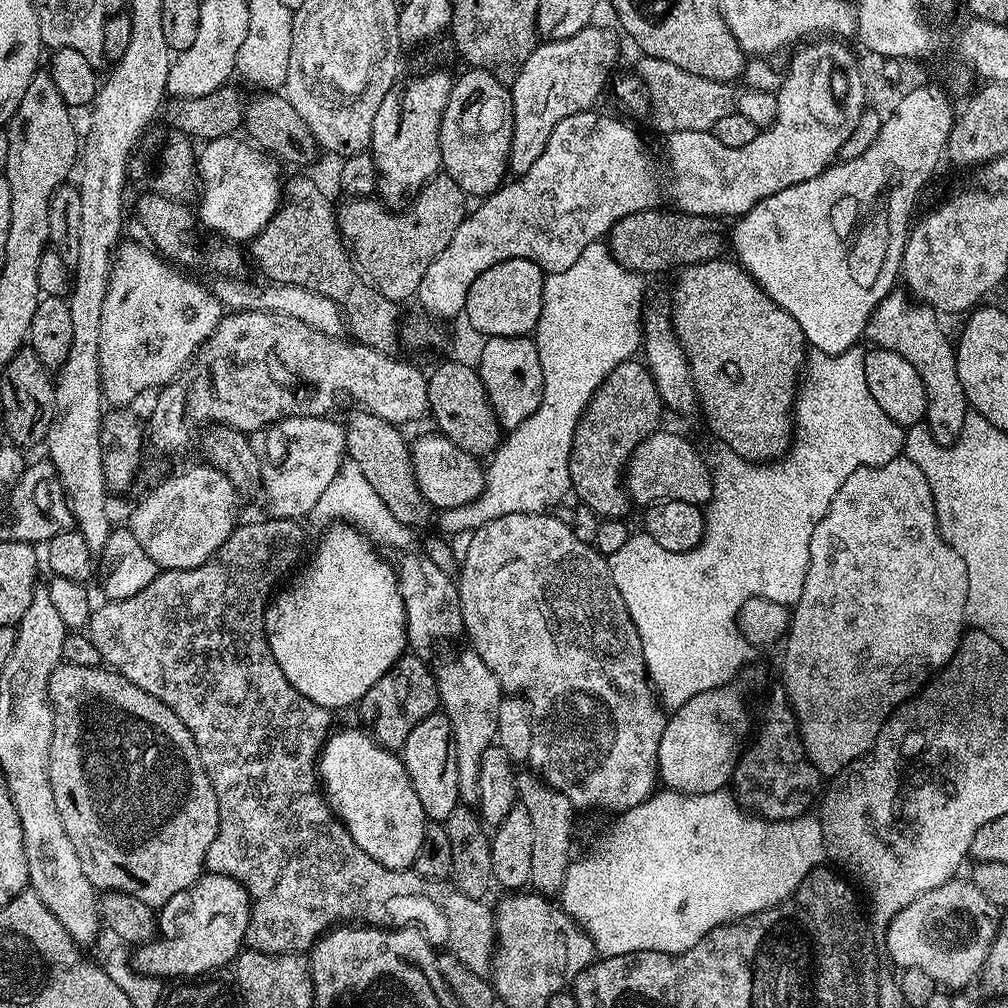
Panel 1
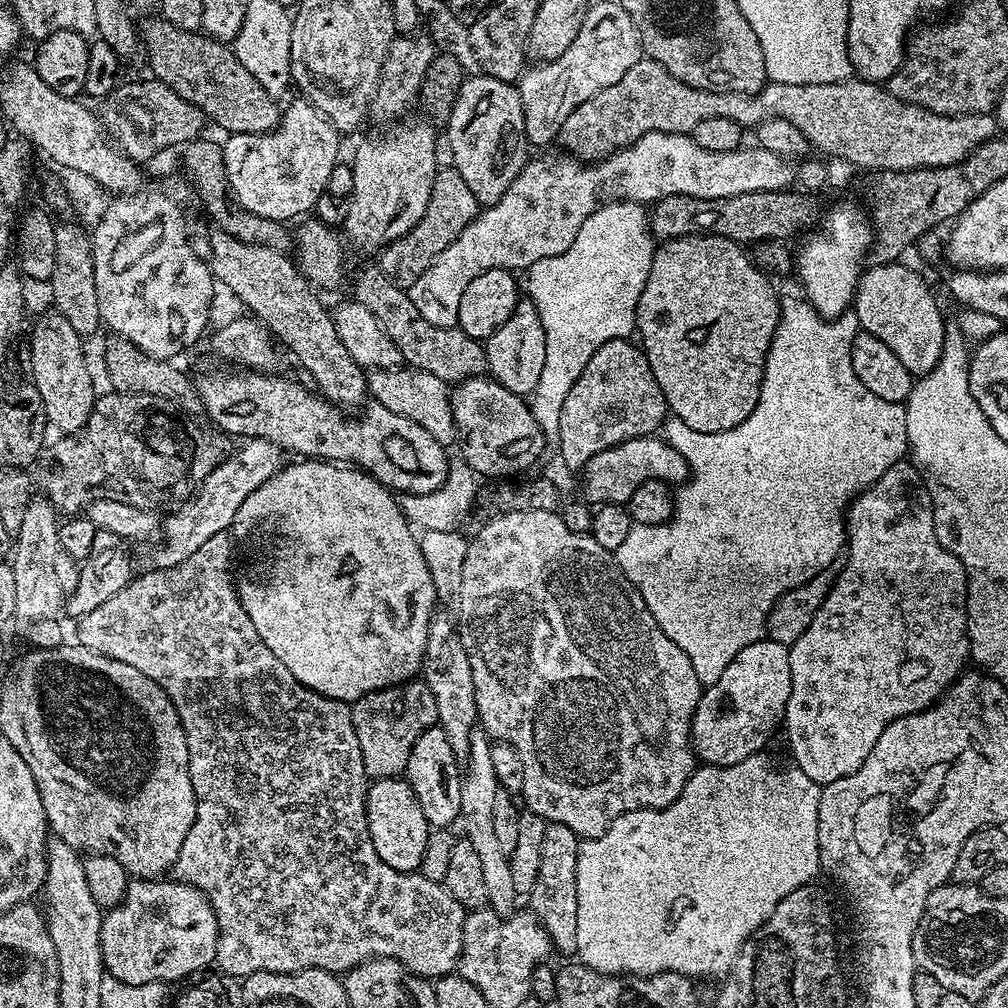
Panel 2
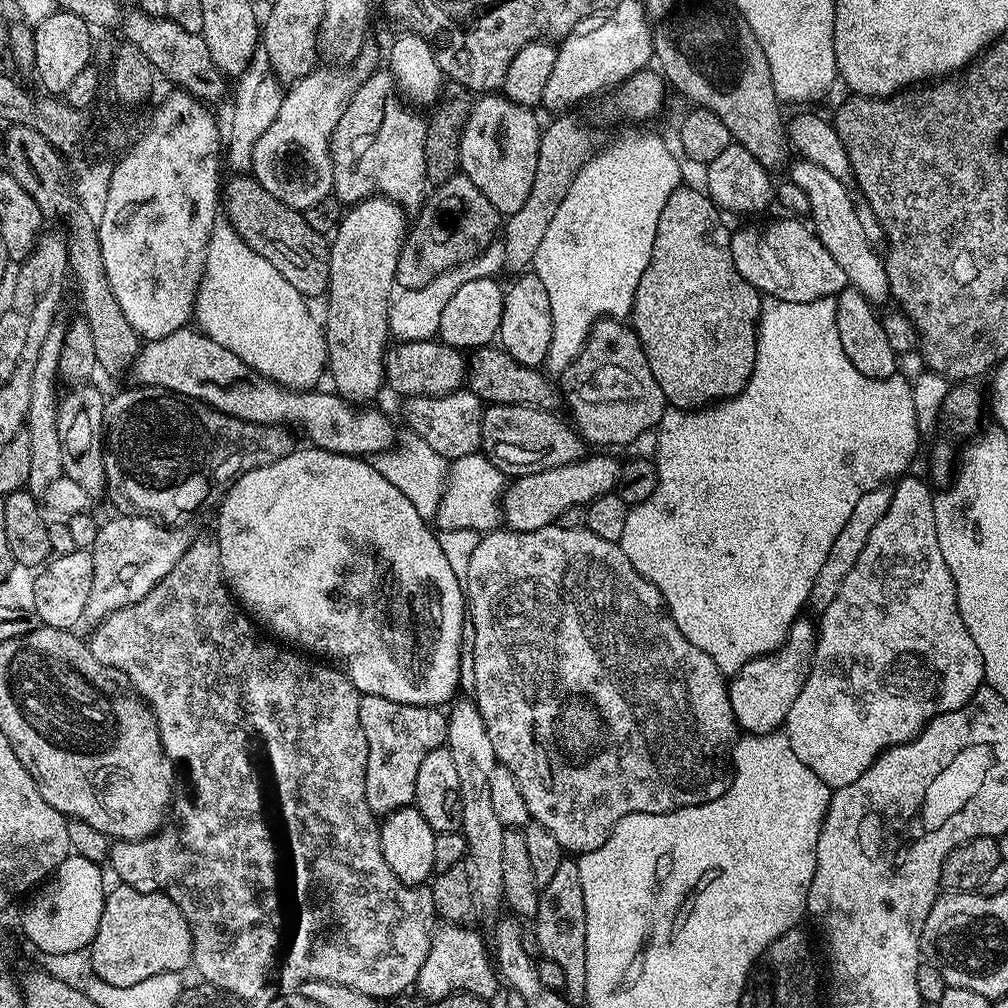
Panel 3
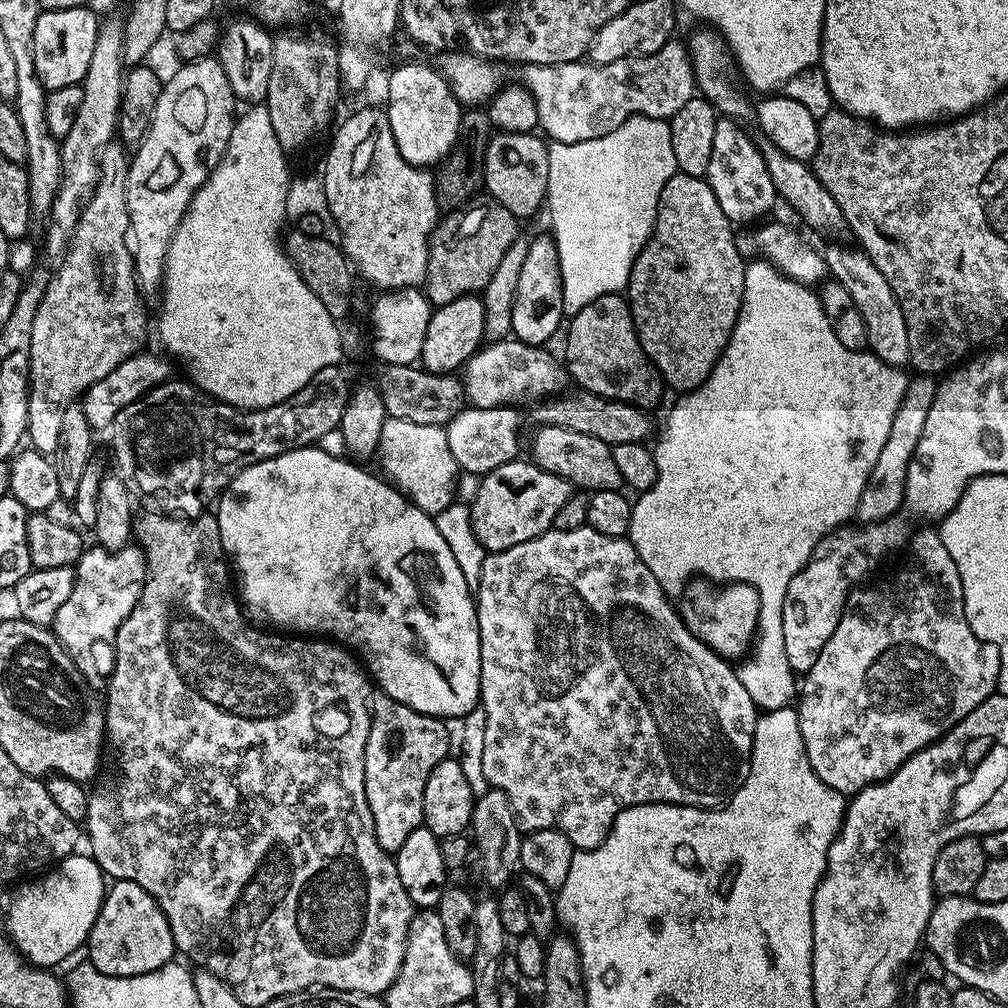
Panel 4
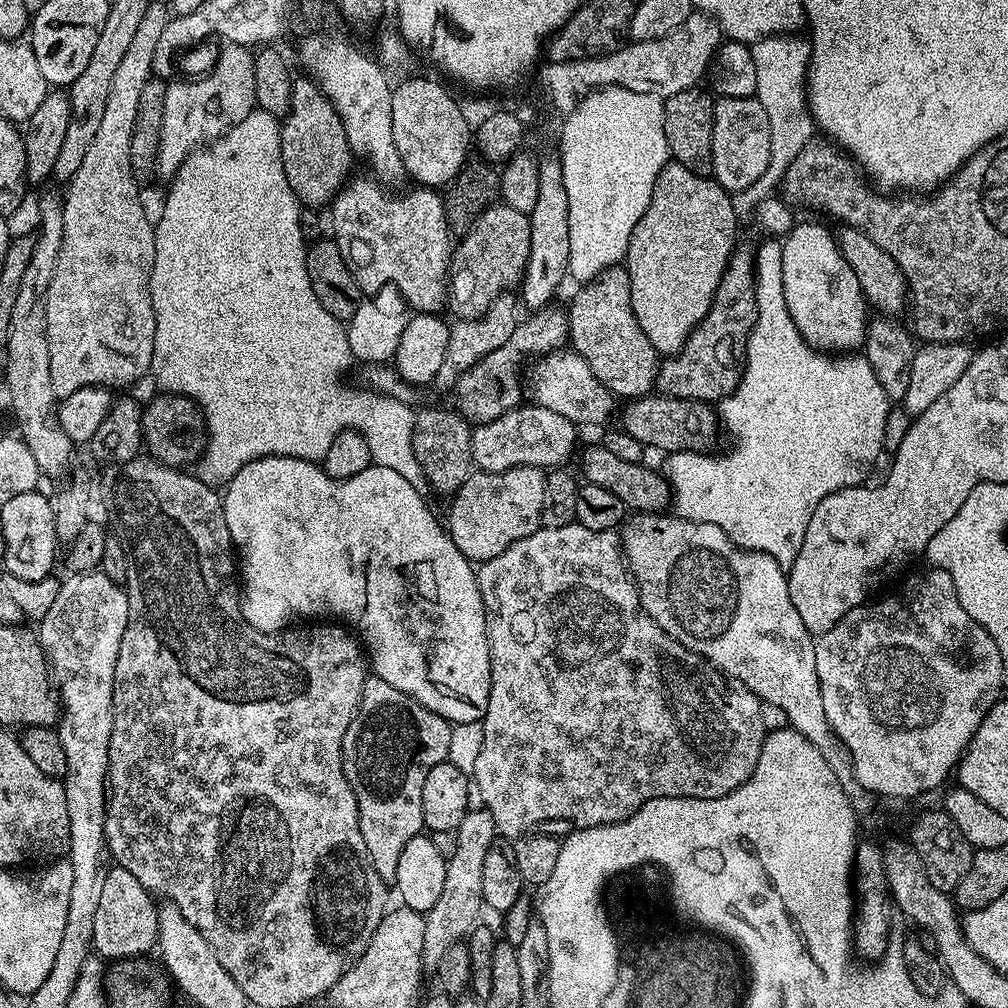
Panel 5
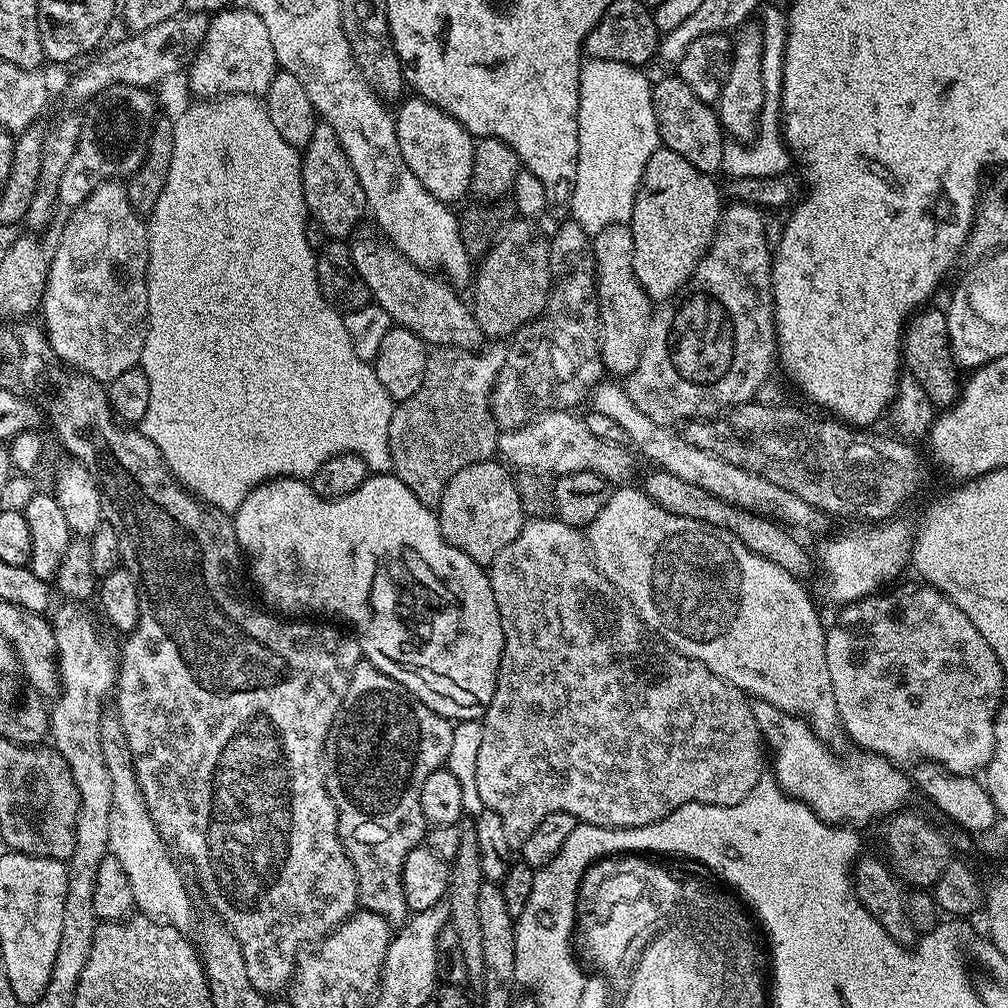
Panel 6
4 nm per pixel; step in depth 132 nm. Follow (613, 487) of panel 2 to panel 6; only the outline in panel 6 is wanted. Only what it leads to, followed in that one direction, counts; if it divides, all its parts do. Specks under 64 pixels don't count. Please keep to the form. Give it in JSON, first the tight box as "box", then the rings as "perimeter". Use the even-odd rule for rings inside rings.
{"box":[438,458,526,566],"perimeter":[[[496,458],[474,462],[458,470],[442,494],[438,515],[444,543],[462,550],[462,554],[481,566],[491,565],[492,560],[518,538],[526,523],[513,473]]]}

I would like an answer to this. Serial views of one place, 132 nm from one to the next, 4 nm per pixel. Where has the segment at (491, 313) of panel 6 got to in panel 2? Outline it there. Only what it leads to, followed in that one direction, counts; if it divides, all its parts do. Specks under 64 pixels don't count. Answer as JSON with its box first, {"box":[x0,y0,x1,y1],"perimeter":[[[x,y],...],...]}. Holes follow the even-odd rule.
{"box":[378,166,482,290],"perimeter":[[[451,166],[441,167],[430,190],[426,214],[422,214],[419,222],[405,236],[393,240],[382,249],[378,256],[380,271],[407,290],[411,284],[418,282],[418,278],[422,278],[426,266],[430,266],[430,262],[434,262],[434,258],[438,258],[438,254],[442,254],[442,250],[446,250],[446,246],[450,246],[454,238],[458,238],[458,234],[462,234],[462,230],[466,230],[466,226],[470,226],[472,219],[479,216],[481,211],[482,205],[474,198],[470,186],[466,186],[462,174],[458,174]]]}

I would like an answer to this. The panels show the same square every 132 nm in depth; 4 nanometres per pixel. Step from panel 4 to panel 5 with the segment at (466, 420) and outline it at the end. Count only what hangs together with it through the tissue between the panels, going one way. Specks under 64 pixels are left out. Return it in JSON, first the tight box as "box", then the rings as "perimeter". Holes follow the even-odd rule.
{"box":[472,406,577,472],"perimeter":[[[521,406],[485,424],[472,428],[472,463],[481,472],[505,472],[511,468],[543,468],[556,470],[577,451],[577,425],[562,414],[539,406]]]}

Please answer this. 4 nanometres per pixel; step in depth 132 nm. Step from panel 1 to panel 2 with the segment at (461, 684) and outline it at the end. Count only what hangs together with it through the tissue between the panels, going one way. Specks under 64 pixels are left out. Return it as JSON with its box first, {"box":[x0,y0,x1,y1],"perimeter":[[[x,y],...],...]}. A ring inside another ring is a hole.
{"box":[459,730,518,914],"perimeter":[[[474,730],[470,734],[470,750],[460,778],[462,806],[460,807],[459,823],[464,824],[463,839],[468,840],[470,846],[474,846],[478,859],[482,861],[482,878],[488,891],[488,904],[495,912],[508,914],[517,907],[518,894],[514,890],[514,881],[510,875],[509,856],[502,854],[494,830],[494,798],[502,789],[494,774],[494,766],[490,759],[492,745],[493,741],[487,732]]]}

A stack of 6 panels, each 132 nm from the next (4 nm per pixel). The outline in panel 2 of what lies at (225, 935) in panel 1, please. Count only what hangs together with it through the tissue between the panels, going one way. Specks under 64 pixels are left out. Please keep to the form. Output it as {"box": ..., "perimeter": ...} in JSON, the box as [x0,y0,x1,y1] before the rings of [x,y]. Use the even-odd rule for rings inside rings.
{"box":[102,878,218,984],"perimeter":[[[172,878],[133,879],[118,906],[103,913],[102,958],[104,971],[127,984],[155,984],[157,982],[179,982],[186,976],[203,972],[215,961],[218,946],[218,922],[216,912],[204,893],[194,886],[182,884]]]}

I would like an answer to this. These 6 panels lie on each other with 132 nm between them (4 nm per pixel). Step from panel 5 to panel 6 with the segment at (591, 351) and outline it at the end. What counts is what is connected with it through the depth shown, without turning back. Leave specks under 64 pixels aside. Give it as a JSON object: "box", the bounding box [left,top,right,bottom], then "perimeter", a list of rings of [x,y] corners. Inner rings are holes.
{"box":[591,223,654,378],"perimeter":[[[627,223],[611,224],[606,230],[595,233],[591,237],[592,253],[596,263],[596,301],[600,311],[600,353],[605,373],[616,378],[626,378],[638,366],[638,358],[646,346],[646,338],[650,330],[650,322],[654,311],[654,301],[642,290],[638,278],[634,274],[634,238],[632,229]]]}

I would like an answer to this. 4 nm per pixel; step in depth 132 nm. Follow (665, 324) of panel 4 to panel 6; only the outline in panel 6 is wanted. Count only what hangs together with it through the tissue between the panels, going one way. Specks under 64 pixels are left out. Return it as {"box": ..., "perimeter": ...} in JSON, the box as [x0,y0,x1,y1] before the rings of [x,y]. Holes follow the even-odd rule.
{"box":[630,146,722,302],"perimeter":[[[663,146],[657,147],[656,152],[650,154],[650,162],[646,162],[646,170],[634,198],[630,227],[634,238],[634,274],[642,290],[646,290],[654,302],[671,301],[687,285],[688,279],[700,265],[700,259],[712,245],[722,211],[722,188],[712,180],[715,179],[709,173],[694,170],[694,166],[690,166],[682,154],[674,154],[674,150]]]}

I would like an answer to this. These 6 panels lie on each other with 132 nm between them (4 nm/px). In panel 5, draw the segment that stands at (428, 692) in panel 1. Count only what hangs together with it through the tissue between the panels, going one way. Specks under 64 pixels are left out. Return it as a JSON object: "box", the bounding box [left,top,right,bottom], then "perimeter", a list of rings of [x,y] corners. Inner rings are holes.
{"box":[340,674,453,882],"perimeter":[[[372,674],[365,679],[360,705],[342,738],[340,753],[342,770],[358,802],[362,842],[366,842],[366,850],[374,870],[385,882],[395,881],[398,858],[402,855],[406,842],[425,831],[422,818],[422,785],[426,783],[426,774],[430,774],[434,766],[447,761],[452,727],[453,725],[443,720],[437,712],[422,706],[413,696],[390,686],[390,682],[380,676]]]}

